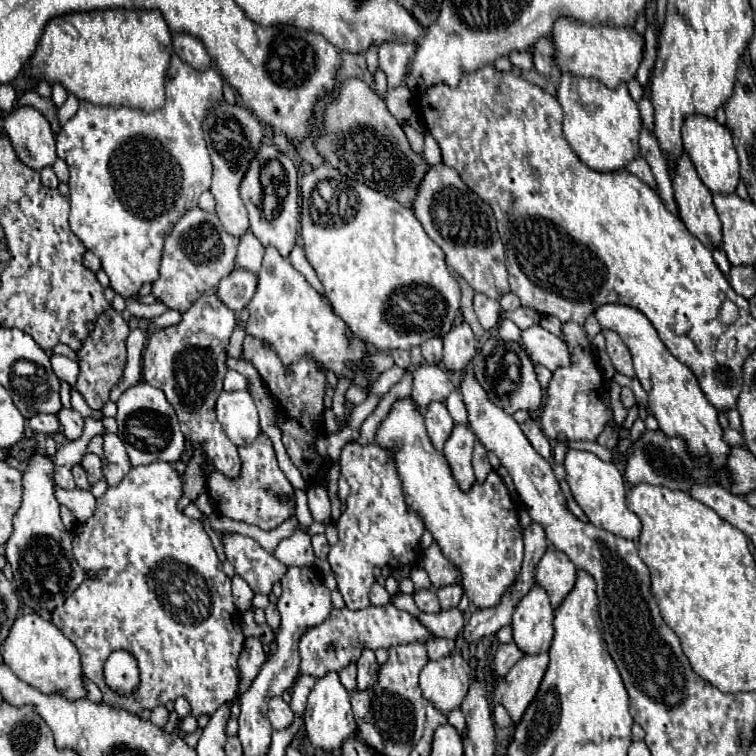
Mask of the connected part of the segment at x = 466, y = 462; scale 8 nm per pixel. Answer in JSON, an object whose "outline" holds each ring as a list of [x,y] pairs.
{"outline":[[[455,427],[443,449],[443,455],[451,467],[451,475],[461,491],[469,491],[475,483],[475,475],[471,467],[473,445],[475,445],[473,431],[469,427]]]}

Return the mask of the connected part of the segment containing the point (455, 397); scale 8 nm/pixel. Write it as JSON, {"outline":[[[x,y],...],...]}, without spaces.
{"outline":[[[453,391],[453,393],[445,399],[445,405],[447,405],[449,415],[453,417],[455,425],[469,425],[469,421],[467,421],[467,407],[465,407],[465,403],[463,403],[463,399],[461,399],[461,393]]]}

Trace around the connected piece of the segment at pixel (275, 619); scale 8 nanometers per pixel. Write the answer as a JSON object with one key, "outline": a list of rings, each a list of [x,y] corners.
{"outline":[[[269,603],[267,607],[265,607],[265,617],[267,617],[267,625],[273,629],[273,633],[277,635],[277,631],[279,631],[279,625],[281,625],[281,619],[279,619],[279,611],[277,611],[277,607],[273,605],[273,603]]]}

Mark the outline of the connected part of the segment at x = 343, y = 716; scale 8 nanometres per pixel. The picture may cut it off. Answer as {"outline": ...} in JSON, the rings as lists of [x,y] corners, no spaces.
{"outline":[[[331,671],[317,679],[315,687],[309,693],[307,699],[307,709],[305,709],[305,731],[313,747],[325,749],[325,751],[337,751],[341,743],[353,735],[357,729],[353,721],[353,711],[351,711],[351,701],[349,701],[349,691],[343,687],[339,673]]]}

